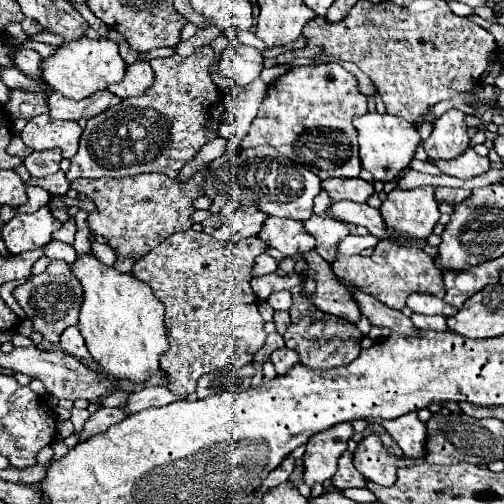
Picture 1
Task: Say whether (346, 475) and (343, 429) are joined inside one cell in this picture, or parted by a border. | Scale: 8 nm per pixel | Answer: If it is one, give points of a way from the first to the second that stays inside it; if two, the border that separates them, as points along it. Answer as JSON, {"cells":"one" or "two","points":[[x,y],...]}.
{"cells":"two","points":[[330,480],[337,473],[339,458],[348,450]]}

